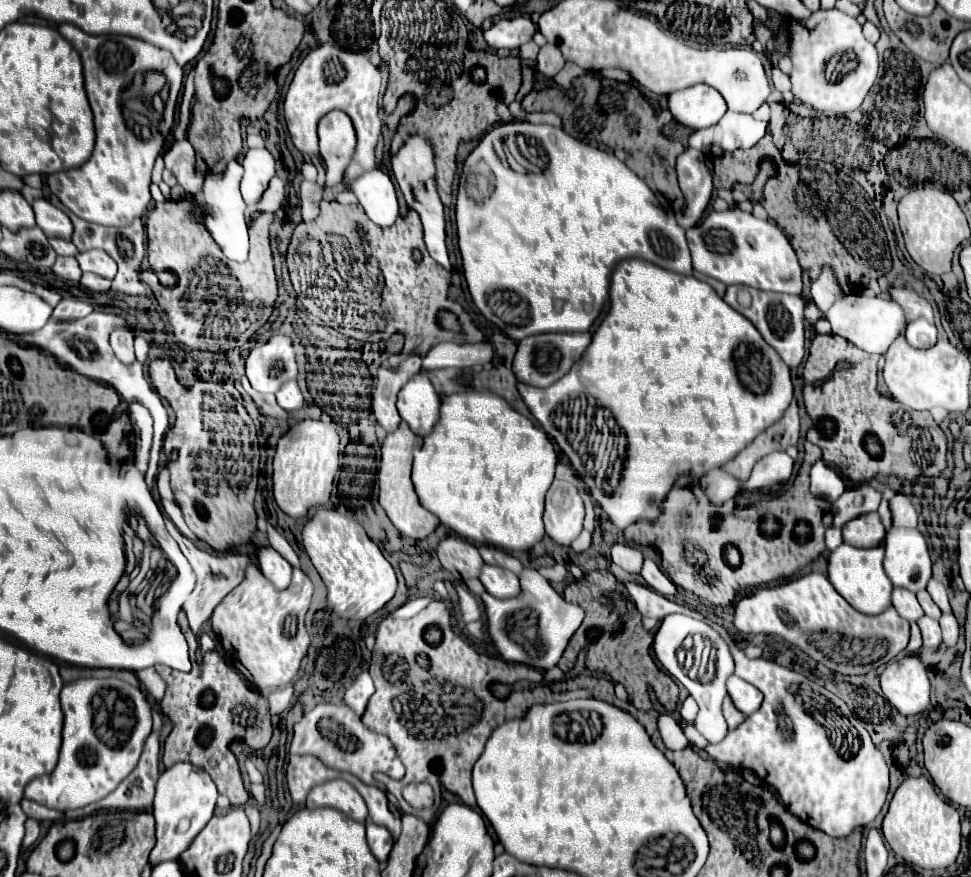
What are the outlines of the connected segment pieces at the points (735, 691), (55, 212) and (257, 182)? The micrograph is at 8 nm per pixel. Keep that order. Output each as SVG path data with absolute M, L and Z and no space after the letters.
M732 675L726 685L728 685L728 695L732 697L736 709L740 709L744 715L752 715L754 711L760 709L762 693L754 685L736 675Z
M44 197L36 199L32 203L34 215L36 215L36 225L44 231L46 237L60 237L60 239L70 239L72 237L72 223L64 211L54 207L50 201Z
M248 149L242 159L242 167L244 175L240 181L240 191L244 201L254 205L260 201L268 181L276 175L276 161L268 149Z

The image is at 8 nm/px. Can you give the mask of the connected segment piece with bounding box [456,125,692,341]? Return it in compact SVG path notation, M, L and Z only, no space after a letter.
M532 125L532 127L534 127L534 139L540 141L540 145L544 147L544 151L548 155L548 167L542 173L526 173L526 175L516 173L510 167L504 167L502 161L498 161L498 159L494 161L494 159L480 157L494 173L494 191L490 193L490 197L484 201L474 201L472 197L468 197L468 189L464 187L464 181L459 184L456 223L458 223L458 245L460 245L460 253L464 257L464 277L466 277L468 291L472 295L474 305L490 323L500 327L510 339L516 339L516 341L530 337L530 335L538 335L538 333L588 331L590 325L600 315L604 303L608 301L608 287L610 287L612 269L616 267L616 263L620 263L622 259L628 259L628 257L640 257L640 259L646 259L646 261L650 261L658 267L664 267L668 271L692 275L692 261L690 261L690 251L686 245L684 229L676 223L673 211L660 206L658 199L650 191L650 187L636 173L632 173L614 153L608 153L608 151L596 149L592 145L586 145L582 141L576 141L574 137L564 133L560 127L552 127L552 125Z

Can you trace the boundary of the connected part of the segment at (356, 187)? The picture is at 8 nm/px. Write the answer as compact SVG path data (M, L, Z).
M376 169L356 179L350 189L356 193L366 215L380 227L390 227L398 219L396 187L388 173Z

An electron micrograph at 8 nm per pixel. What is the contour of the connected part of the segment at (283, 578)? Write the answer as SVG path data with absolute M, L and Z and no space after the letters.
M258 547L256 549L256 561L264 577L268 577L276 589L284 589L290 583L292 567L282 559L282 555L272 547Z

